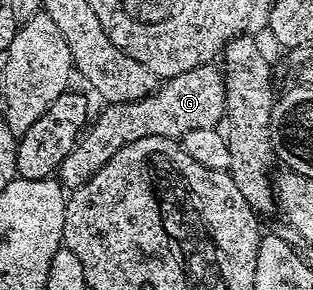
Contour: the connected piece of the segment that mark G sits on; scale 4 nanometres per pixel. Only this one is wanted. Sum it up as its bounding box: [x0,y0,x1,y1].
[58,64,225,190]

